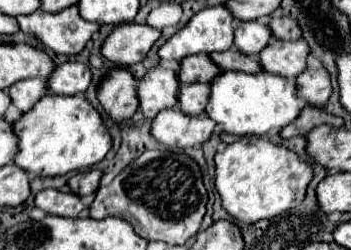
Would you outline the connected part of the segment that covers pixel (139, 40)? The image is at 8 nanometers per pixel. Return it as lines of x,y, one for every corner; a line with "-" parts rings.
134,22
120,24
104,40
100,52
112,64
130,68
132,64
138,64
148,54
148,50
158,40
158,36
160,32
146,24
144,26

